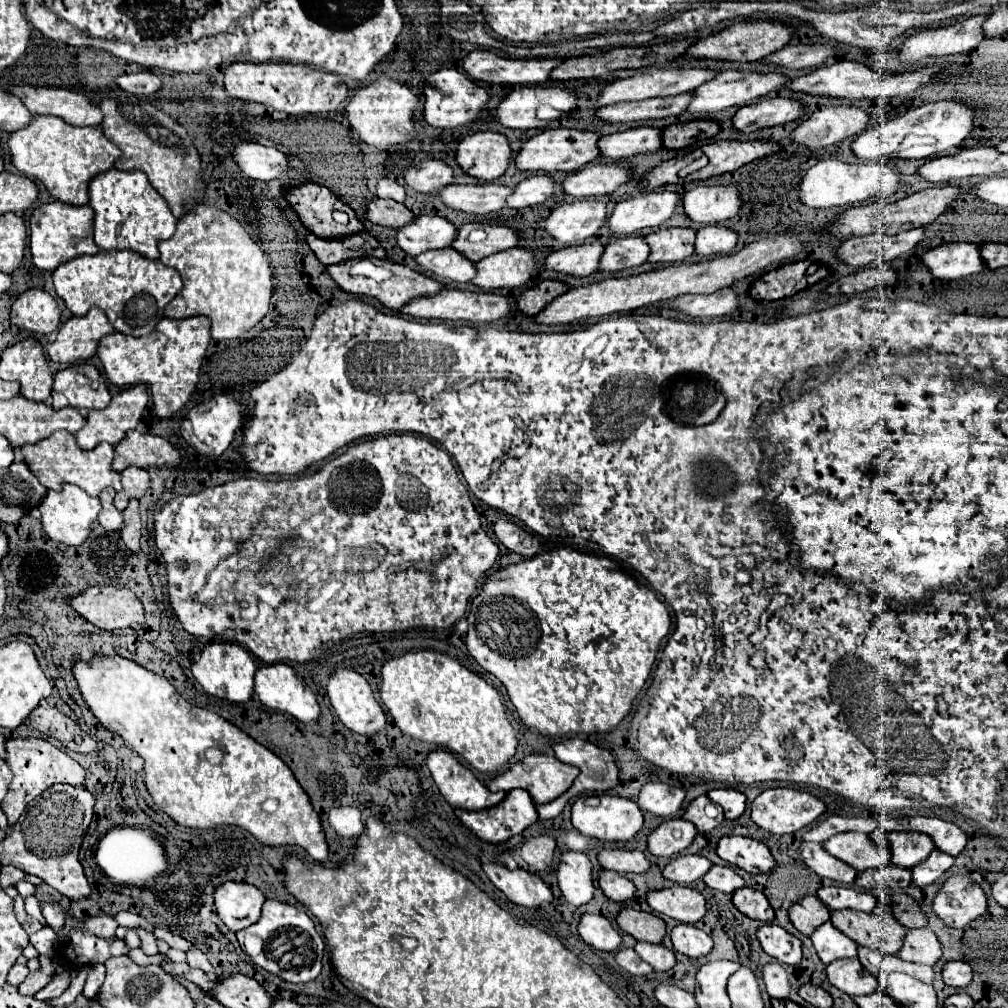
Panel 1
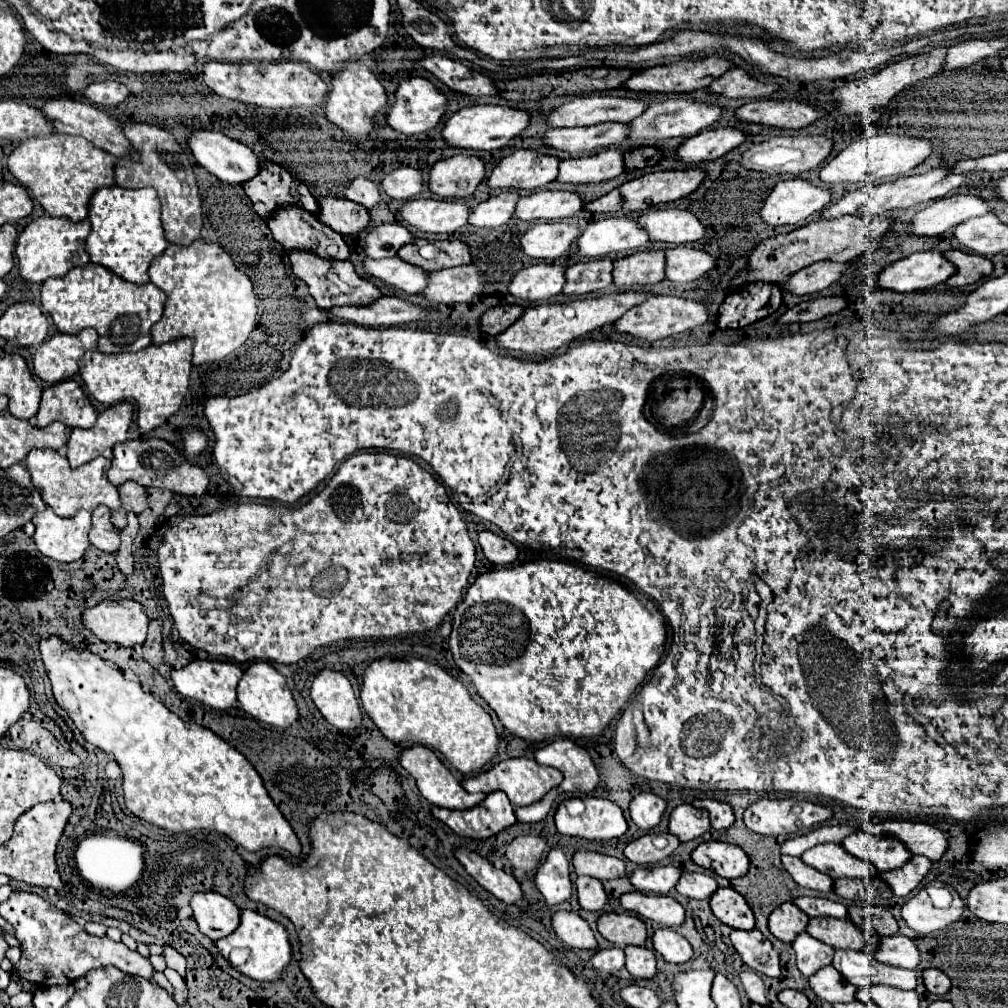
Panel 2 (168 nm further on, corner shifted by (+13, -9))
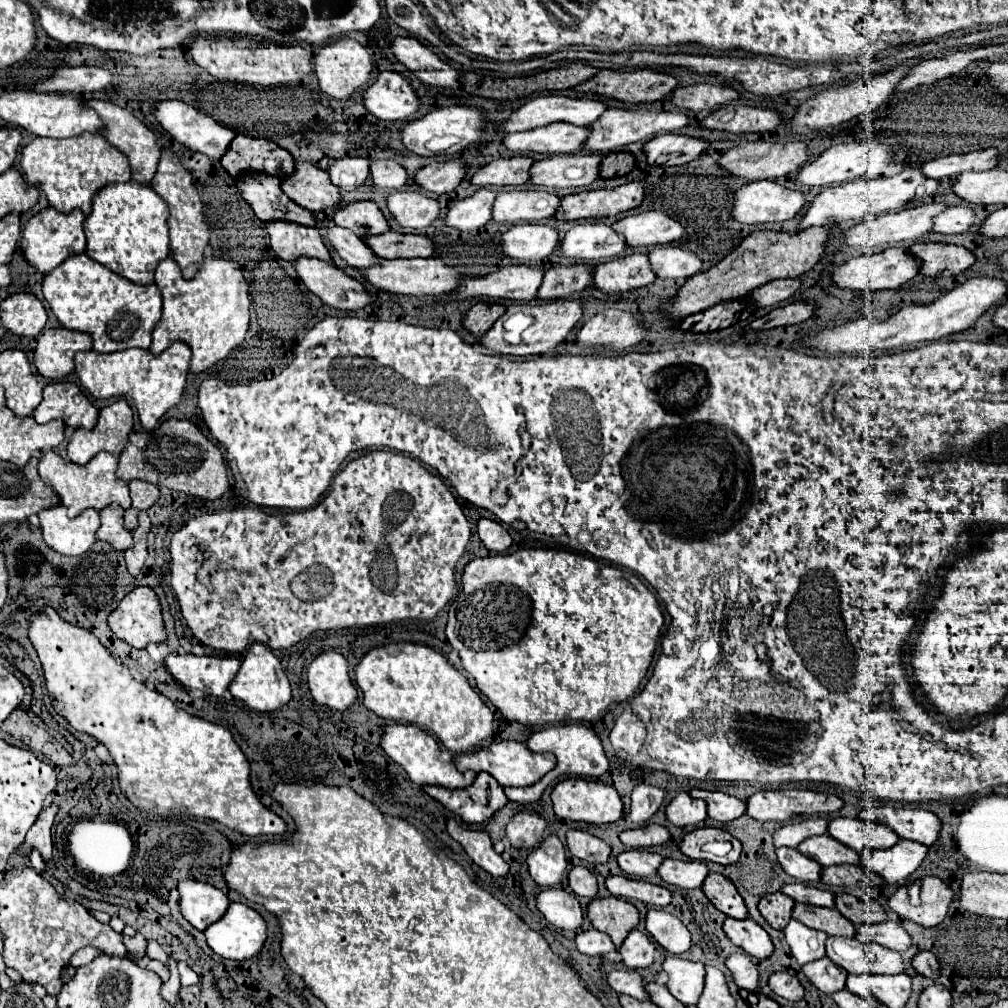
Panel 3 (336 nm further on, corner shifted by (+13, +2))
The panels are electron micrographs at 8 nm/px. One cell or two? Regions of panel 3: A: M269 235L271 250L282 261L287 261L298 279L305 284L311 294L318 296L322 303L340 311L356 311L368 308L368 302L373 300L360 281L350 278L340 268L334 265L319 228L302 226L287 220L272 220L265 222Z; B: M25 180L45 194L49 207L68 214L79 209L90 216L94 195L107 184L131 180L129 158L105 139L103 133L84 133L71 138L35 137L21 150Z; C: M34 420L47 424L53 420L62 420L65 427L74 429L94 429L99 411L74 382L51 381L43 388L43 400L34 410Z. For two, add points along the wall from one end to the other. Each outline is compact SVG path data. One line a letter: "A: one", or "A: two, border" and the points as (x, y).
A: two, border (289, 263), (299, 255), (307, 255), (332, 263)
B: one
C: one

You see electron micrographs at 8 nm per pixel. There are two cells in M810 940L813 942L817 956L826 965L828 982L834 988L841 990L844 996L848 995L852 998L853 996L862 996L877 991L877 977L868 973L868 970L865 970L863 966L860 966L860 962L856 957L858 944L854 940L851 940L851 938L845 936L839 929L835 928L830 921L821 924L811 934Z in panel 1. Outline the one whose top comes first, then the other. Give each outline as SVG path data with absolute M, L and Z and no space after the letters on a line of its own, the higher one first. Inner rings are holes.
M828 921L821 924L810 936L813 947L825 965L842 958L856 958L858 944Z
M842 958L826 965L826 977L844 996L862 996L876 992L877 977L860 966L858 958Z

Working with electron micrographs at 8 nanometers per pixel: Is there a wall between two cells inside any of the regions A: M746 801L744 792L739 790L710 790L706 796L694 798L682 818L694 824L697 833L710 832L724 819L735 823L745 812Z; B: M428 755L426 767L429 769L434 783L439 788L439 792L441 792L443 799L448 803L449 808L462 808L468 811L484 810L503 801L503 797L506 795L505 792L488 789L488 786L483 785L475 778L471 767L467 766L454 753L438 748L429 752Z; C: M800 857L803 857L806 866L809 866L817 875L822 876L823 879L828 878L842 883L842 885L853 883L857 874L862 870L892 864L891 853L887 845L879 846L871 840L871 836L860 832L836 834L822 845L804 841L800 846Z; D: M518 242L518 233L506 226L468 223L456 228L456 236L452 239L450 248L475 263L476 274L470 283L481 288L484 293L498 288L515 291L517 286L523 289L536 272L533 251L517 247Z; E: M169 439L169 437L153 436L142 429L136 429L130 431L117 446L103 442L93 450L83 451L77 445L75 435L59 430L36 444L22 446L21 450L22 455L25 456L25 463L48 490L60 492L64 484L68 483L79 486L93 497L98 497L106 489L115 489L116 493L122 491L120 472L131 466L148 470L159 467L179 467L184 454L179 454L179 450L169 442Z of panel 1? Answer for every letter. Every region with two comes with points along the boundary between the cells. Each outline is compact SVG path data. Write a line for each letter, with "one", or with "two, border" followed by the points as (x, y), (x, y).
A: two, border (707, 795), (723, 811), (724, 818)
B: one
C: two, border (822, 845), (825, 850), (844, 861), (857, 873)
D: two, border (516, 247), (490, 253), (474, 262)
E: two, border (114, 446), (111, 466), (119, 473)

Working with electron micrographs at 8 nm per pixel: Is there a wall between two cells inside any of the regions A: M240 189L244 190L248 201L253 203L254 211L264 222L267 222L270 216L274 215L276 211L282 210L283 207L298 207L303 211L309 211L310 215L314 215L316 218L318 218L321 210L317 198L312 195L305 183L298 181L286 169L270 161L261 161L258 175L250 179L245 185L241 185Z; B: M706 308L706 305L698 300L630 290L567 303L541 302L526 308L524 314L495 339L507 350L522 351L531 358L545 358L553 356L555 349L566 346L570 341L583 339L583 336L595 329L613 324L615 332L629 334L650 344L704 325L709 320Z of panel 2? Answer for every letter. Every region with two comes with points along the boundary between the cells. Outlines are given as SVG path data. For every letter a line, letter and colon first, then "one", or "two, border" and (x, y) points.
A: one
B: two, border (651, 294), (640, 304), (631, 306), (612, 323)

